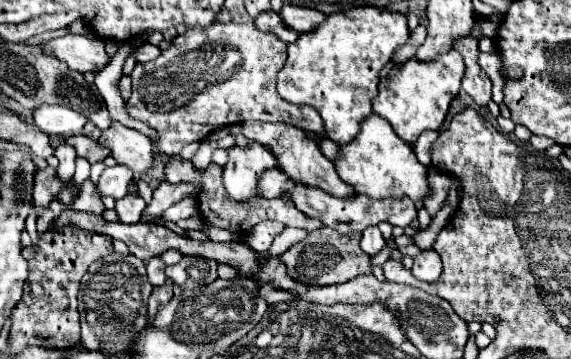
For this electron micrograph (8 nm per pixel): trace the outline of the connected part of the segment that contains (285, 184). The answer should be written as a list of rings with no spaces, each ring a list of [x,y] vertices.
[[[269,170],[263,180],[261,180],[261,194],[259,196],[281,196],[281,194],[291,194],[291,200],[295,202],[297,210],[301,210],[303,214],[317,218],[323,222],[323,226],[329,226],[333,230],[337,230],[339,234],[353,234],[353,232],[363,232],[369,226],[377,226],[379,222],[389,222],[393,226],[409,226],[415,218],[417,218],[417,210],[415,204],[411,200],[373,200],[373,198],[363,198],[363,196],[353,196],[353,198],[333,198],[331,194],[319,190],[319,188],[309,188],[303,184],[293,182],[291,178],[287,178],[287,174],[283,174],[281,170]]]

